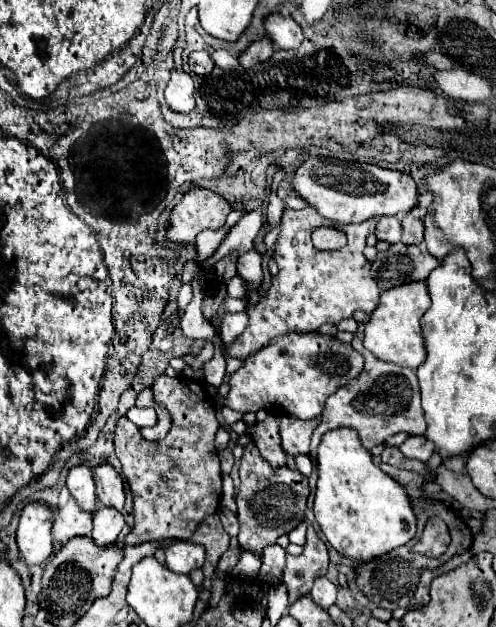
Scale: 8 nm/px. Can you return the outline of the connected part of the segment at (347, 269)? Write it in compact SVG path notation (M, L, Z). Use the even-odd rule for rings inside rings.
M304 207L300 211L294 209L284 209L282 215L282 225L280 225L280 235L274 247L274 261L278 263L278 275L276 279L272 279L272 289L268 291L268 295L264 299L258 301L258 305L254 305L252 309L248 309L250 315L250 323L246 327L246 331L230 345L226 347L226 353L230 357L238 357L238 359L246 359L252 353L260 351L264 345L270 343L270 339L278 337L278 335L288 335L288 333L304 333L304 331L316 331L320 325L324 323L338 323L342 319L348 319L354 315L354 311L364 311L364 313L372 313L378 307L378 295L380 289L376 285L376 281L370 277L370 263L364 257L364 247L366 247L366 237L370 233L374 233L376 229L376 219L358 223L358 225L342 225L338 227L336 223L320 217L312 207ZM316 227L336 227L342 229L348 237L348 245L344 249L338 251L318 251L312 245L312 231Z

